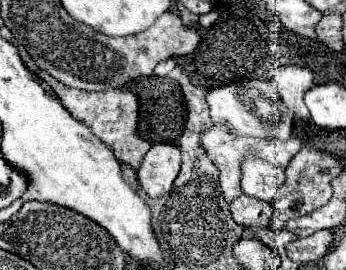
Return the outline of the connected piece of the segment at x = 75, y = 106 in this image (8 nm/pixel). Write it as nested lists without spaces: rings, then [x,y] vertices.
[[[18,46],[20,56],[24,60],[24,64],[36,72],[44,82],[48,82],[54,90],[54,94],[60,98],[60,102],[64,104],[64,108],[68,108],[70,114],[74,114],[76,120],[84,122],[106,146],[112,146],[116,158],[120,162],[126,162],[134,168],[140,168],[144,154],[152,148],[152,144],[148,140],[140,140],[138,138],[138,96],[130,90],[106,90],[106,92],[84,92],[84,90],[76,90],[76,88],[68,88],[66,84],[58,82],[56,78],[52,78],[50,74],[46,74],[44,70],[40,70],[36,66],[36,62],[30,58],[30,54],[26,52],[24,46]]]

